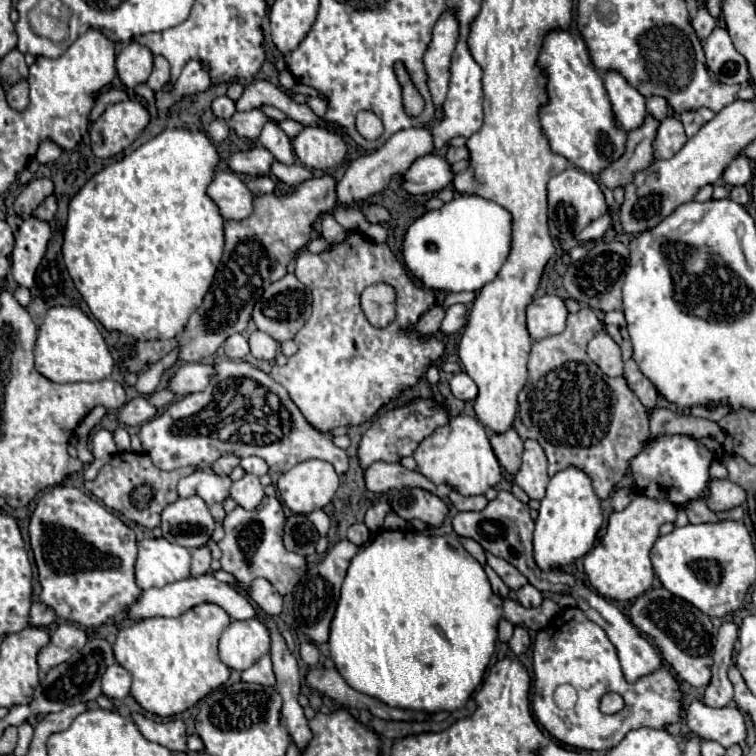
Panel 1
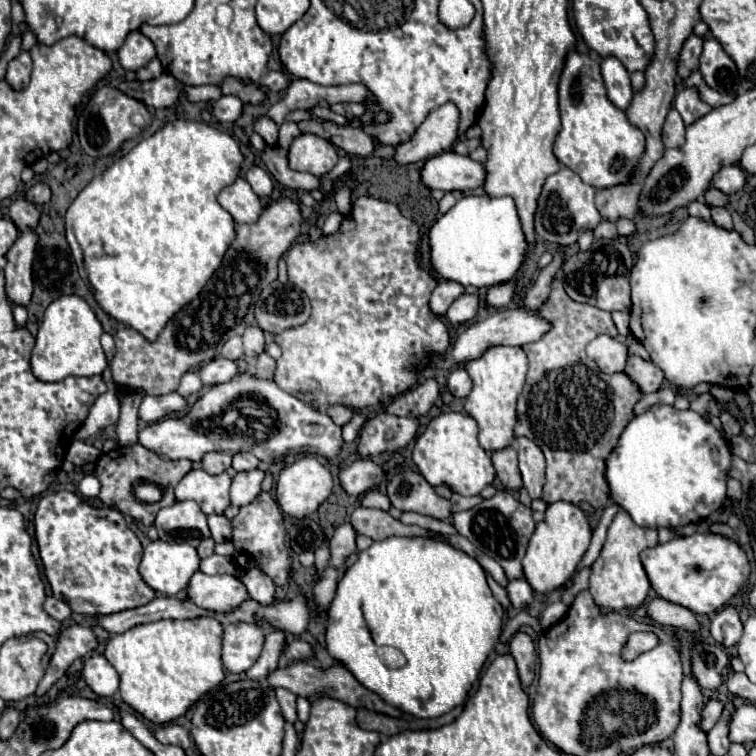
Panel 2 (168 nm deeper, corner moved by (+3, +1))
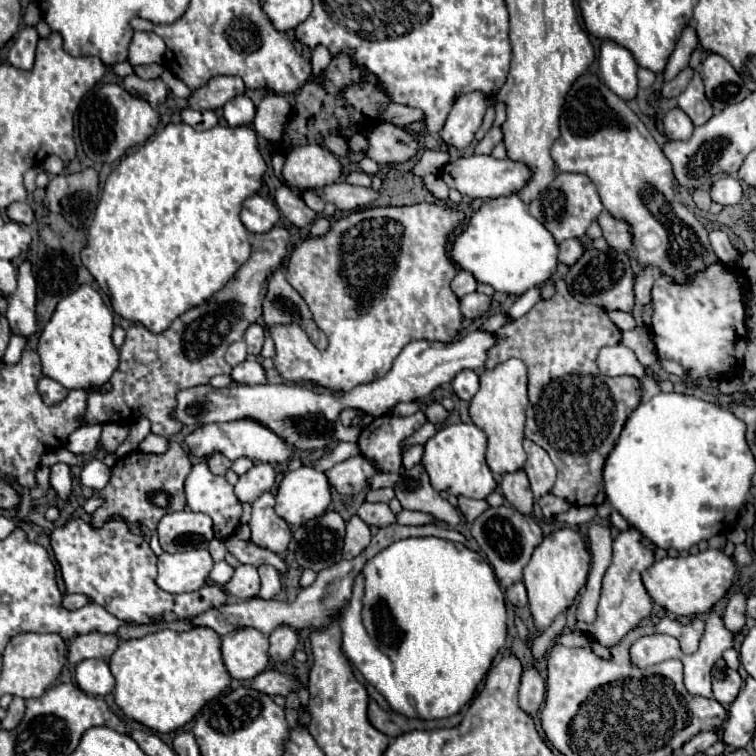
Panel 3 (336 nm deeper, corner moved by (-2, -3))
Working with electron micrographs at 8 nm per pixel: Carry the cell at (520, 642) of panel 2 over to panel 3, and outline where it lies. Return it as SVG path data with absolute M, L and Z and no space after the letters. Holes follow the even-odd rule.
M527 668L521 678L519 706L523 712L527 712L531 716L541 708L543 700L545 700L545 682L535 668Z

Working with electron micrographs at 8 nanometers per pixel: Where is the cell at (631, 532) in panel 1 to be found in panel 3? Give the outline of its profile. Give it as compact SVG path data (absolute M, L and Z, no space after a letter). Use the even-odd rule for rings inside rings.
M631 528L627 532L621 532L613 542L613 562L607 568L603 576L603 590L597 604L597 618L591 626L583 626L583 630L593 636L601 646L613 648L617 646L627 632L637 628L643 618L651 616L653 600L647 596L647 590L641 582L641 570L649 568L653 564L653 552L649 552L641 542L641 534Z

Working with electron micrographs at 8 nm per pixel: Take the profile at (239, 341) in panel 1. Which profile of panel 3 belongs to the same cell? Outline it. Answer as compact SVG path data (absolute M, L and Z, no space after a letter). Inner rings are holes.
M245 340L233 342L233 344L227 348L225 360L227 360L231 366L237 366L237 364L245 362L245 360L247 360L247 344L245 344Z

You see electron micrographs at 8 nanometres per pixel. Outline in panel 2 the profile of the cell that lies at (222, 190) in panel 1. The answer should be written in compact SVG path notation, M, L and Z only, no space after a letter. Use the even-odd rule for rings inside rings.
M236 178L234 184L226 186L220 194L218 194L218 202L224 210L228 210L234 218L236 224L242 222L254 222L260 216L262 210L262 202L260 198L254 194L254 190L250 188L250 184L244 178Z

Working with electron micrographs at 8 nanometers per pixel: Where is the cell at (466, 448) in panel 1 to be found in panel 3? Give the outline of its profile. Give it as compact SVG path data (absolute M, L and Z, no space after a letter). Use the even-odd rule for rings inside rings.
M449 424L439 428L437 434L427 440L423 454L423 466L431 478L433 488L453 496L487 498L495 490L497 482L485 462L485 448L485 432L475 424Z

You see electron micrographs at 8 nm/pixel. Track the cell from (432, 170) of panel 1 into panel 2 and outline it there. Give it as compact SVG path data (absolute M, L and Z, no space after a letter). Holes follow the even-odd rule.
M442 152L438 156L432 156L420 170L420 182L430 190L466 192L482 186L482 180L482 164L456 152Z

